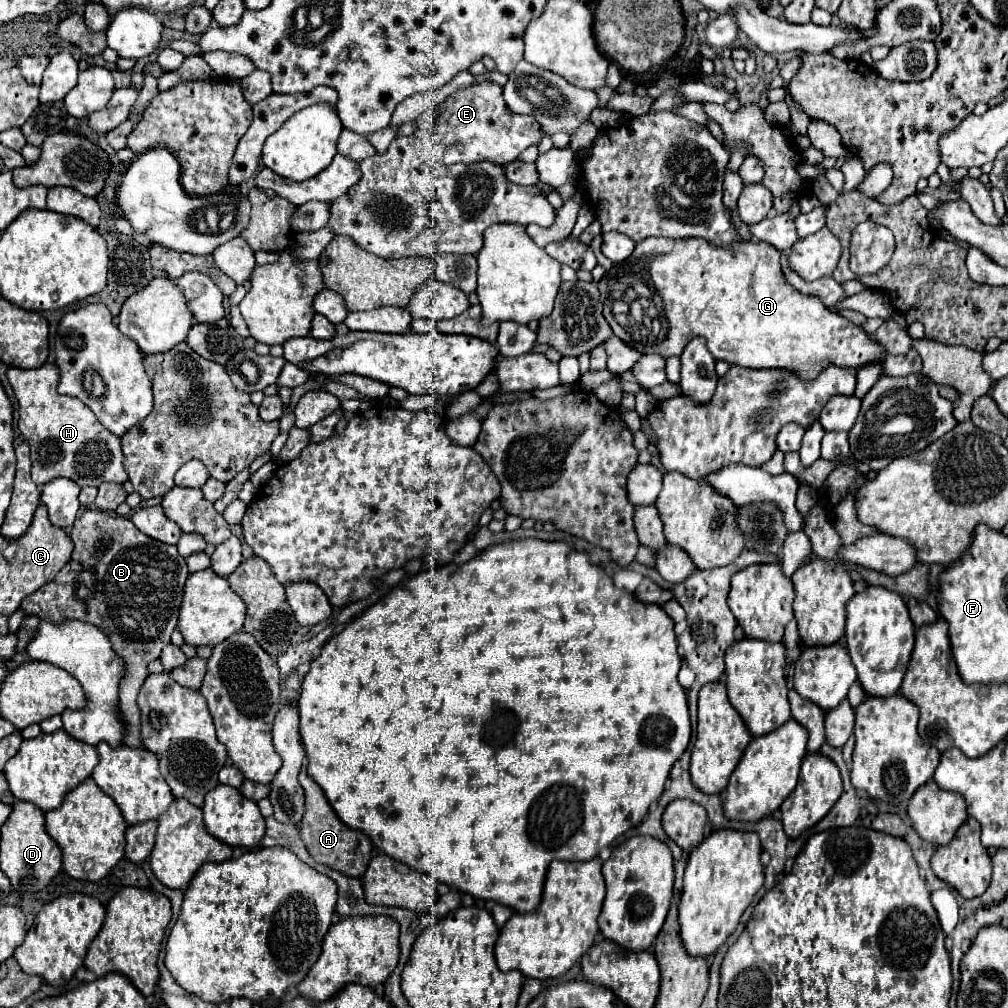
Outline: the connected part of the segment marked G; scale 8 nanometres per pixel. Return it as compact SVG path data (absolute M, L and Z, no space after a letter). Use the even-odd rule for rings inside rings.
M645 238L639 242L637 252L649 258L647 272L651 280L671 280L671 286L667 288L655 286L663 298L667 324L655 324L653 332L645 328L647 322L641 322L641 326L629 324L629 304L637 300L637 294L627 284L629 270L625 264L617 264L607 274L603 274L599 280L599 292L603 302L603 316L613 334L623 342L629 342L629 346L637 348L641 354L661 354L667 360L671 356L679 356L693 336L701 336L707 340L709 352L715 356L715 360L725 360L745 368L789 368L795 370L801 378L815 378L817 372L831 362L845 368L859 368L867 362L883 360L887 356L885 350L875 340L871 340L867 332L859 328L857 334L857 326L853 322L843 318L839 312L829 312L829 308L825 308L817 296L805 296L797 292L785 280L785 274L781 274L781 252L767 242L743 240L721 248L709 244L703 238Z

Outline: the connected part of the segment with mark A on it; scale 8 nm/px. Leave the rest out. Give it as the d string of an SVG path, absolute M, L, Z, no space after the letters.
M305 766L299 772L299 782L303 784L303 790L305 790L305 814L303 814L303 820L299 824L299 836L301 836L303 844L307 846L309 854L313 856L313 860L317 860L317 862L321 862L337 872L359 878L365 872L369 858L371 858L371 852L373 852L371 840L365 834L347 828L339 820L339 816L333 812L333 808L325 800L325 794L321 792L321 788L307 774Z

